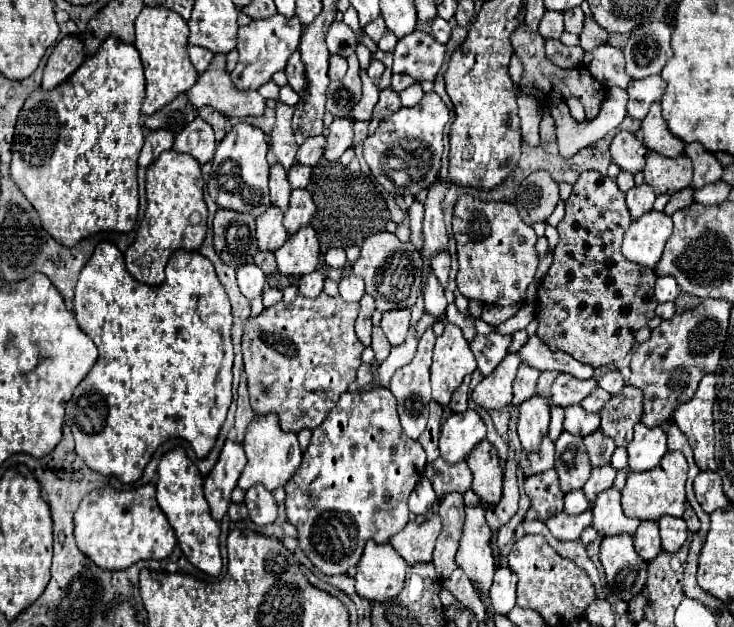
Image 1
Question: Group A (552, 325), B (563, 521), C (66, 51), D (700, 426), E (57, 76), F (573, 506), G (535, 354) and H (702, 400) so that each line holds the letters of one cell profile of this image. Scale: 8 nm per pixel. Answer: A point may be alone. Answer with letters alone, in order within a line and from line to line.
A
B
C E
D H
F
G

